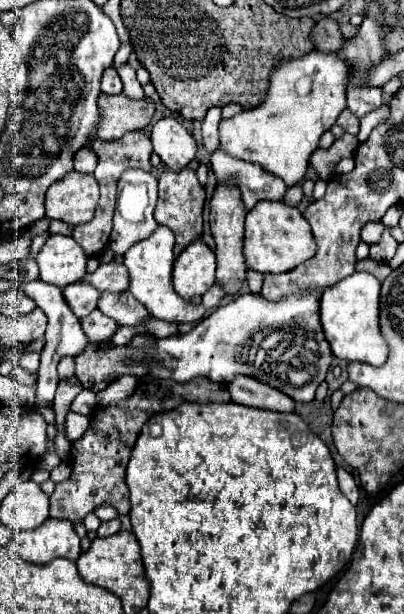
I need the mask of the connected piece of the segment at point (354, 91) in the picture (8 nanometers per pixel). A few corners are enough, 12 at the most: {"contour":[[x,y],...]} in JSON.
{"contour":[[347,89],[347,107],[361,119],[383,105],[383,89]]}

